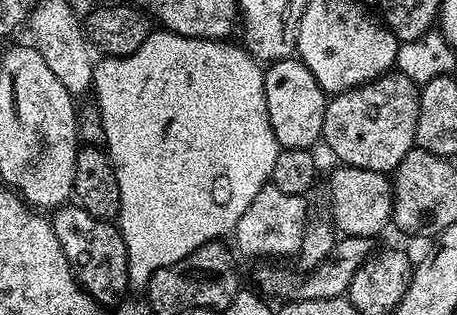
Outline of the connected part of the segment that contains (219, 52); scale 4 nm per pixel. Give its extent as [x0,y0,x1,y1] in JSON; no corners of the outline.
[94,31,281,286]

